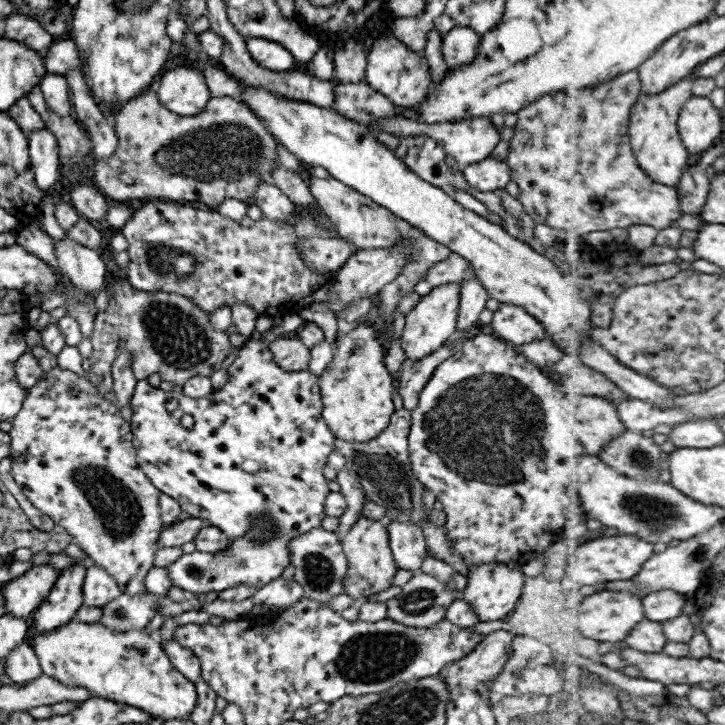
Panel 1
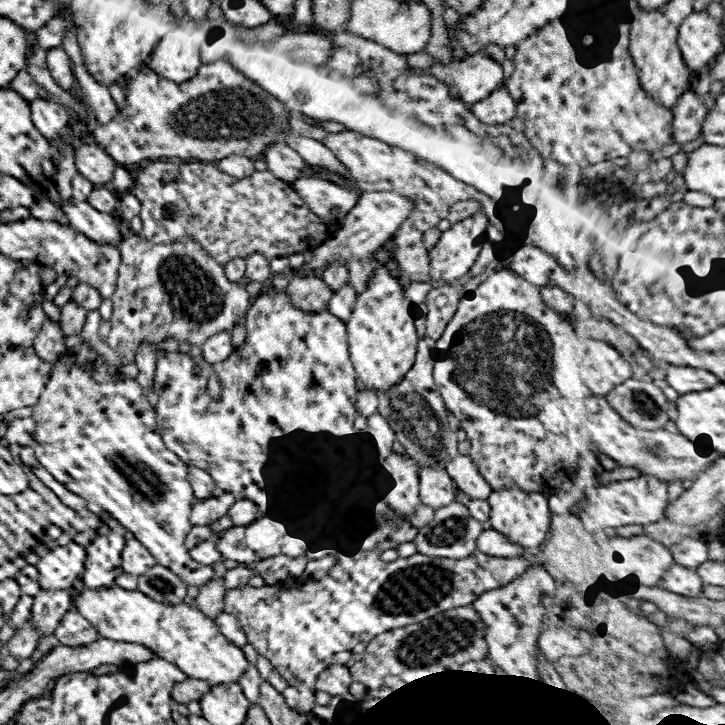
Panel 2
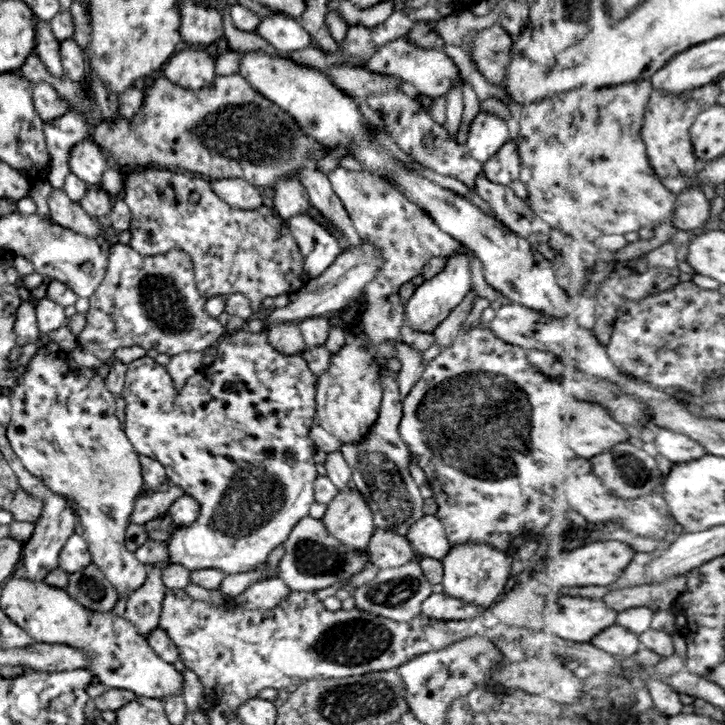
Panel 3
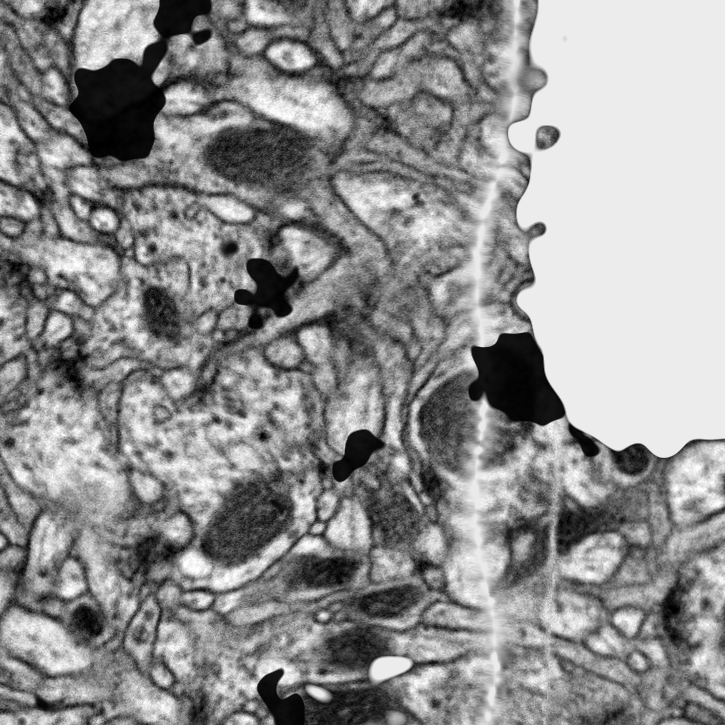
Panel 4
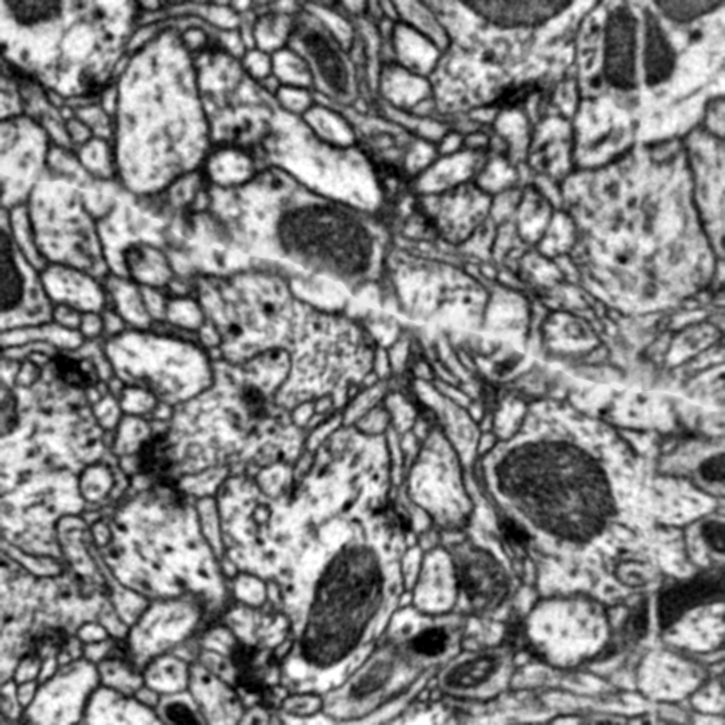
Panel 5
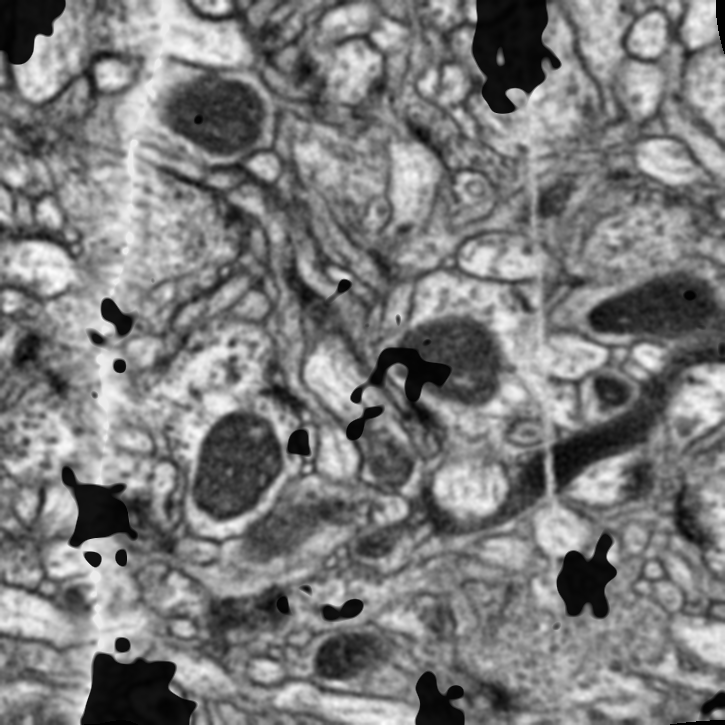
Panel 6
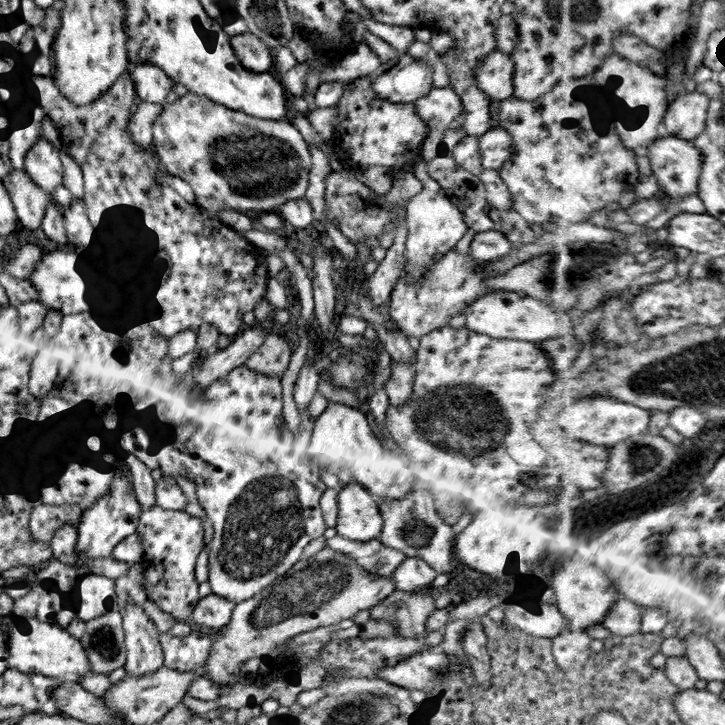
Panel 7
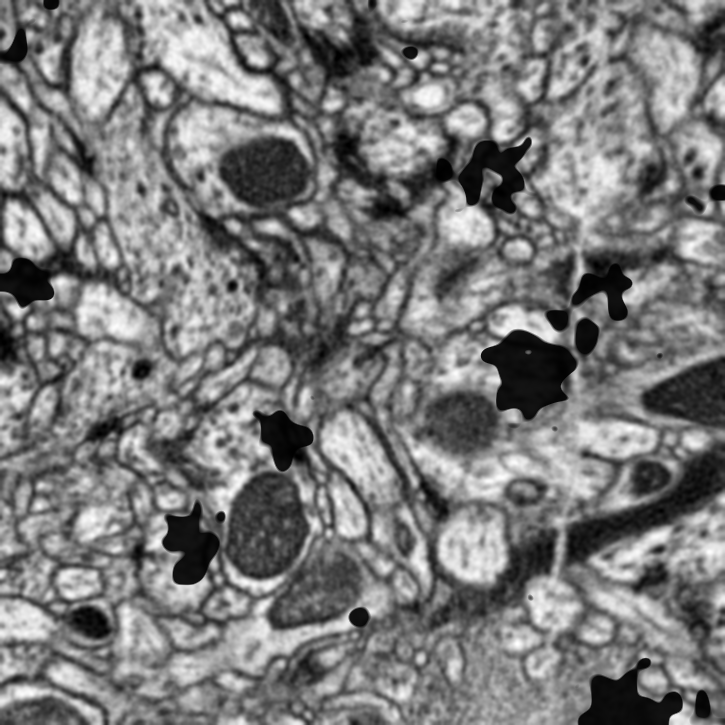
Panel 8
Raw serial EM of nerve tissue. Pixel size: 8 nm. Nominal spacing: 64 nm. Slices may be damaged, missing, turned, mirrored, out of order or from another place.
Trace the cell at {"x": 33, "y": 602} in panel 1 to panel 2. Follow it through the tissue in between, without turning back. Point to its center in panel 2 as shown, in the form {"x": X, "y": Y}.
{"x": 56, "y": 571}

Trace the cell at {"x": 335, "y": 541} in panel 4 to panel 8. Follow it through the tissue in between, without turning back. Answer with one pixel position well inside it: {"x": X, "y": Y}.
{"x": 350, "y": 517}

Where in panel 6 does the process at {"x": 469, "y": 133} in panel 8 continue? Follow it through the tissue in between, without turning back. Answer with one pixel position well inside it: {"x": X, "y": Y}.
{"x": 389, "y": 36}

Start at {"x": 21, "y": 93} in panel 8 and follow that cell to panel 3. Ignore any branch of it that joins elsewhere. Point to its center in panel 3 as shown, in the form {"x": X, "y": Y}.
{"x": 47, "y": 103}

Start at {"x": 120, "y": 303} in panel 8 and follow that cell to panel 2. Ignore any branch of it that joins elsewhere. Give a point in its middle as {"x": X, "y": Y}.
{"x": 49, "y": 243}

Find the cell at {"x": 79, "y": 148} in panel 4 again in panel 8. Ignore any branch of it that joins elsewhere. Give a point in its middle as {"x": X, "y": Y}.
{"x": 38, "y": 126}

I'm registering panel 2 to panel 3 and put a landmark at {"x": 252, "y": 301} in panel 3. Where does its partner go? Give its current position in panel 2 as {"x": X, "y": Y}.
{"x": 266, "y": 263}

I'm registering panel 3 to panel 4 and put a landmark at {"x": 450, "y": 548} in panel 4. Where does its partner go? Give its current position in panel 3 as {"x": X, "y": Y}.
{"x": 449, "y": 541}

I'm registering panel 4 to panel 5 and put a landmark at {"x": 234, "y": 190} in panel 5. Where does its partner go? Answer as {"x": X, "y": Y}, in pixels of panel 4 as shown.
{"x": 177, "y": 121}

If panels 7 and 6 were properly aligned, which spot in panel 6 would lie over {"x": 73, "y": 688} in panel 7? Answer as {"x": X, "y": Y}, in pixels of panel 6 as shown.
{"x": 44, "y": 647}

